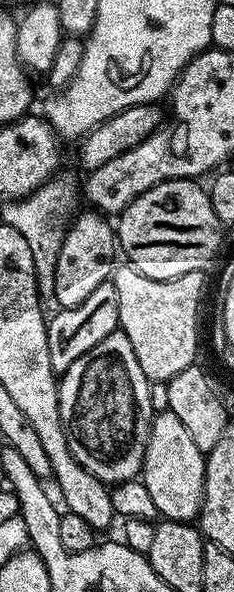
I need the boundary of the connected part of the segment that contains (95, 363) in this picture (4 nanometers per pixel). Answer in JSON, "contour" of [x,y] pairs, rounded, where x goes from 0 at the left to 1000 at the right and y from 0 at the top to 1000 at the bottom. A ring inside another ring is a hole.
{"contour":[[[521,559],[462,564],[376,598],[325,605],[248,645],[256,706],[308,774],[410,801],[440,818],[483,821],[577,809],[603,799],[641,721],[667,698],[637,672],[645,644],[581,611],[581,591]]]}

